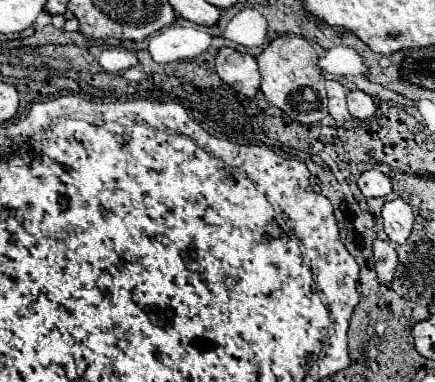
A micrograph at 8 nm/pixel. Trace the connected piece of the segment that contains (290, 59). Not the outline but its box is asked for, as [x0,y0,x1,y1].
[257,34,327,124]

